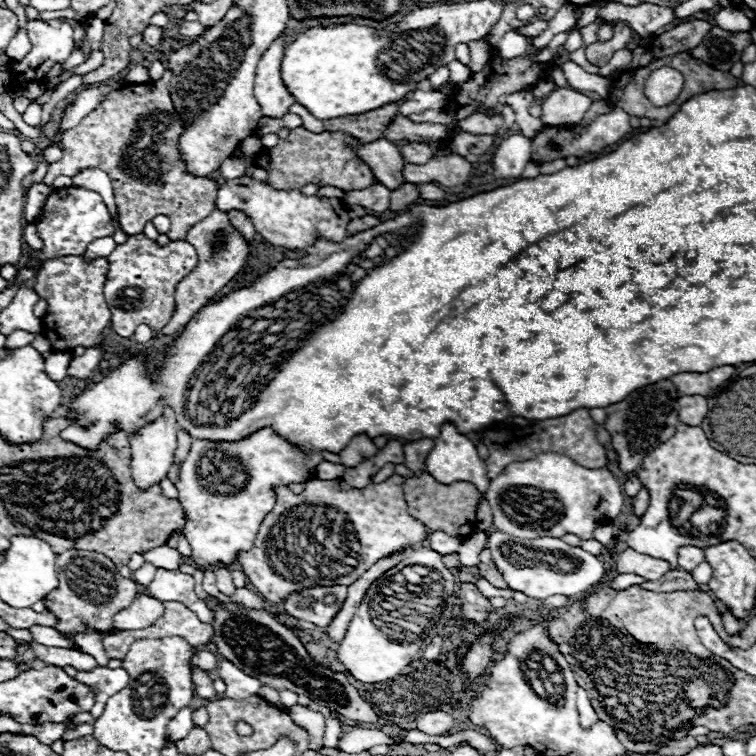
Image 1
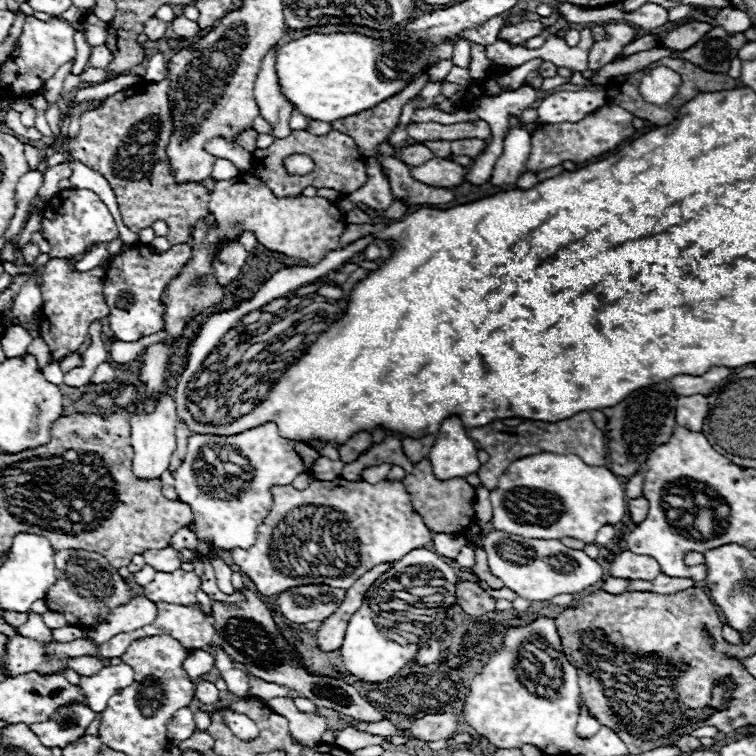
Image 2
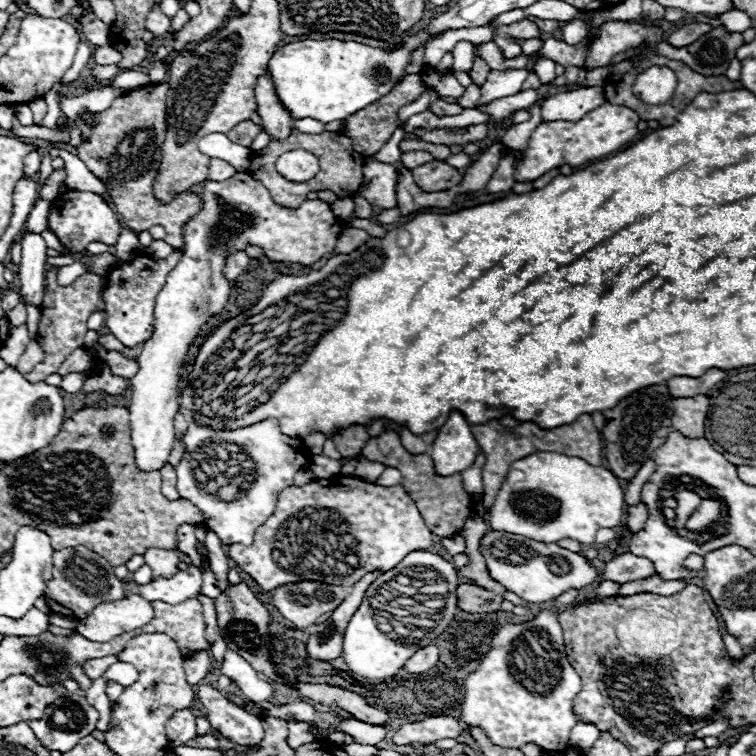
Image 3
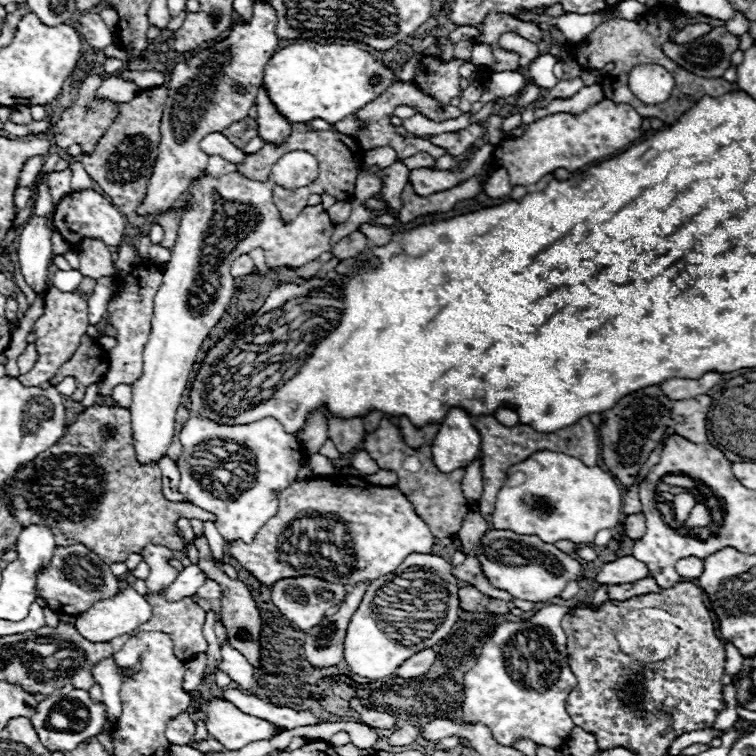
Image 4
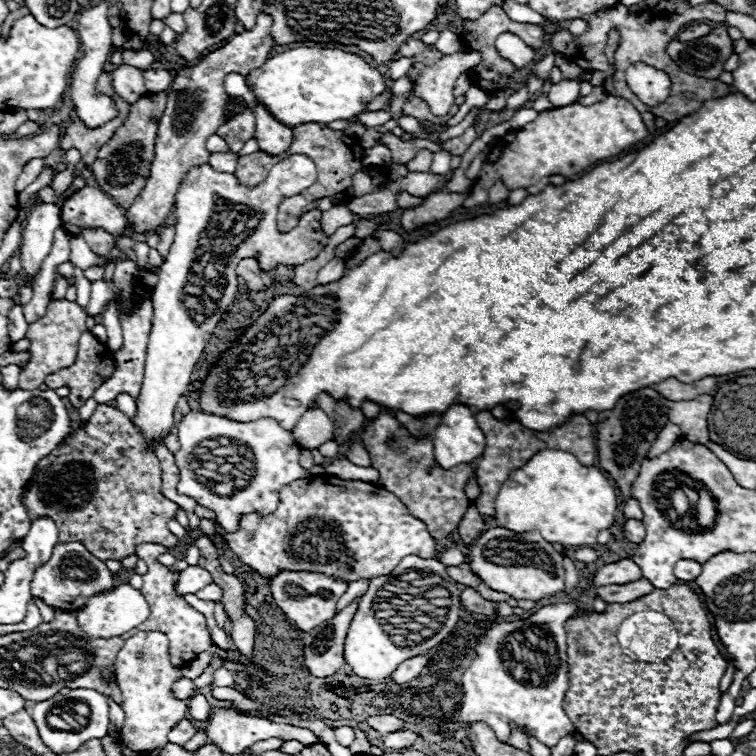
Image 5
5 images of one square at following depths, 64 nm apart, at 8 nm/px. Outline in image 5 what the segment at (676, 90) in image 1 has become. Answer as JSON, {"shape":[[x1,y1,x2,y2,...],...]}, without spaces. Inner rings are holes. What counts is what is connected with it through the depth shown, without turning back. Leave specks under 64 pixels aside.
{"shape":[[636,62,628,68,626,82,644,104,660,104,670,96,672,80,658,68,642,62]]}

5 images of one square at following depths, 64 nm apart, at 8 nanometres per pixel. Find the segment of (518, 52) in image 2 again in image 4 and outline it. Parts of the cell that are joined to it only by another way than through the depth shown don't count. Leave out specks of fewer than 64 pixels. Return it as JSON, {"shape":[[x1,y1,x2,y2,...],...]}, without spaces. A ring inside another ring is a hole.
{"shape":[[478,44,478,50,472,50,472,62,492,66,494,64,494,54,492,54,490,46,488,44]]}

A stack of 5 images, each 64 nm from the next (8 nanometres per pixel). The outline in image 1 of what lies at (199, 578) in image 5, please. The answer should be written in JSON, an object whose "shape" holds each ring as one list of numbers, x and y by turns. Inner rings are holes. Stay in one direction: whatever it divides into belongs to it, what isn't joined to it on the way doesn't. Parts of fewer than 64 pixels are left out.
{"shape":[[160,568,160,570,156,570,154,580,148,584,148,592,150,592,152,598,158,598,162,602,182,602,192,612,196,612,198,618,204,624,214,624,214,614,208,608,208,604,196,596,196,592,194,592,194,578,190,574,182,574,180,570,164,570,164,568]]}

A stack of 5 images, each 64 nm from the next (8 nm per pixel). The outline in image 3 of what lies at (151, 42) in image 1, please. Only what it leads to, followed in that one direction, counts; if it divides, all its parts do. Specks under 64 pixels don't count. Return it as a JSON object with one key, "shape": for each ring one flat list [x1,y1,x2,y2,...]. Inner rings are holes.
{"shape":[[154,6,152,12,148,14,146,18,146,30,152,32,156,38,166,34,170,30,170,18,166,18,162,12,160,12,160,6]]}

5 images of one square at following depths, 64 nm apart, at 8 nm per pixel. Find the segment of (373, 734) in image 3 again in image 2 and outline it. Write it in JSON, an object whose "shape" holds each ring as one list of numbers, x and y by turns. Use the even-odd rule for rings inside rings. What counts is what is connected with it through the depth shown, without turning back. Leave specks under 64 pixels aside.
{"shape":[[382,720,382,722,372,722,372,724,364,724,364,722,358,722,356,724,358,730,366,730,370,734,380,734,380,736,408,736,406,730,400,730,396,726,392,726,388,720]]}

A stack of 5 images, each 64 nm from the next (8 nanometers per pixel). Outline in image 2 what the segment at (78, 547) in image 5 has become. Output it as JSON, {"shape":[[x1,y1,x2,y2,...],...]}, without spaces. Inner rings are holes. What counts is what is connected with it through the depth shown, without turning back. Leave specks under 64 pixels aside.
{"shape":[[60,550,54,554,56,584,48,590,46,606,66,618,70,626,94,628,108,618,108,612,120,604,128,604,132,598,130,584,116,572,108,560,96,552,86,550]]}

